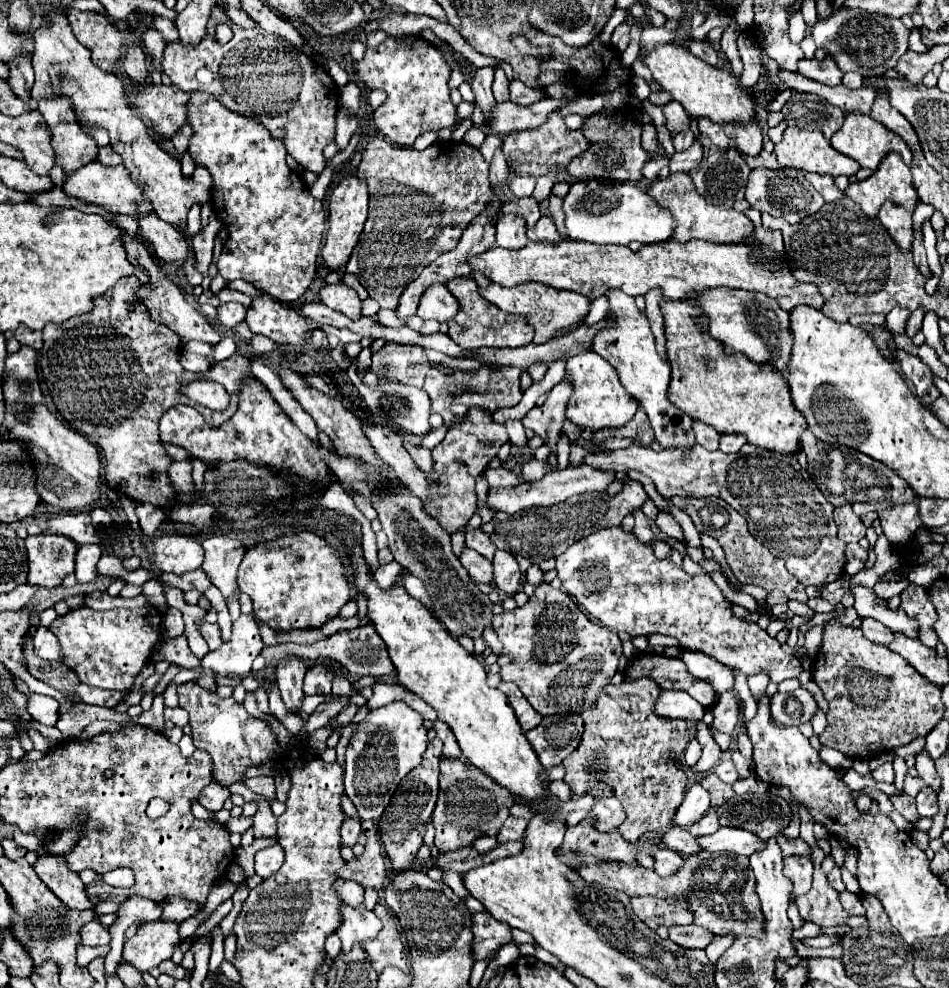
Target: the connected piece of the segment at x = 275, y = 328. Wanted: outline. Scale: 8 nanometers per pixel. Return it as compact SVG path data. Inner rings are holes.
M268 293L254 297L246 315L246 323L250 325L252 333L266 335L280 345L294 345L300 353L304 353L308 335L306 317L290 307L276 303Z

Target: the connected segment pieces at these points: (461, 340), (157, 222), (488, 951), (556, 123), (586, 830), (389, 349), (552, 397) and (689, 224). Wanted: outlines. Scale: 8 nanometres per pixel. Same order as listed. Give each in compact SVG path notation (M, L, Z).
M456 277L446 283L446 289L458 299L460 309L458 313L448 321L448 337L460 345L462 349L480 349L480 347L494 347L494 349L514 349L514 347L524 347L532 343L534 329L528 323L526 317L522 315L512 315L496 305L488 303L484 297L478 293L478 285L472 277Z
M154 213L142 217L138 225L140 225L140 235L150 243L150 247L162 261L182 267L192 287L202 283L204 277L196 269L196 257L190 249L190 243L174 225L162 221Z
M480 911L472 915L472 959L488 961L494 959L498 949L512 941L512 929L508 923L500 923L492 919L488 911Z
M558 113L552 115L552 119L548 119L548 123L544 123L544 127L538 127L534 131L516 131L516 133L504 137L504 145L502 145L504 157L506 157L512 173L532 175L532 177L546 175L554 167L566 169L572 163L572 159L586 153L588 149L590 149L590 143L584 137L584 133L568 129L562 115L558 115Z
M584 817L578 825L568 827L566 837L558 851L576 851L578 855L594 855L598 859L610 857L622 863L638 865L634 861L636 845L628 845L618 833L618 829L602 833L594 827L594 823L596 823L594 817Z
M388 343L372 353L372 365L368 369L382 377L394 377L396 381L422 387L430 361L420 345Z
M564 377L550 393L542 407L534 407L528 411L528 415L522 419L524 427L532 429L536 435L544 437L546 445L550 445L556 451L558 433L562 429L562 423L566 419L566 407L572 397L572 381Z
M670 173L666 179L656 179L652 187L648 189L648 195L660 203L660 207L666 207L678 221L674 241L688 243L690 239L708 239L718 243L734 243L736 239L744 239L744 235L752 235L754 225L752 221L734 209L722 209L712 203L708 203L704 197L698 195L694 181L688 173Z

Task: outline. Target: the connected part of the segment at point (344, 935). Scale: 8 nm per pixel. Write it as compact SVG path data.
M342 903L340 915L342 923L336 933L342 941L342 951L350 951L356 941L362 943L376 937L382 929L382 921L374 915L374 911L368 911L364 905L352 907L348 903Z

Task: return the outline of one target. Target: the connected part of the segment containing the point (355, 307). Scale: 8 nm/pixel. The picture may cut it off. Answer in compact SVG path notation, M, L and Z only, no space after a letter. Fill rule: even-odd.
M344 283L324 285L320 289L320 299L330 309L334 309L334 311L338 311L338 313L342 313L354 321L362 317L362 301L360 301L358 293Z

